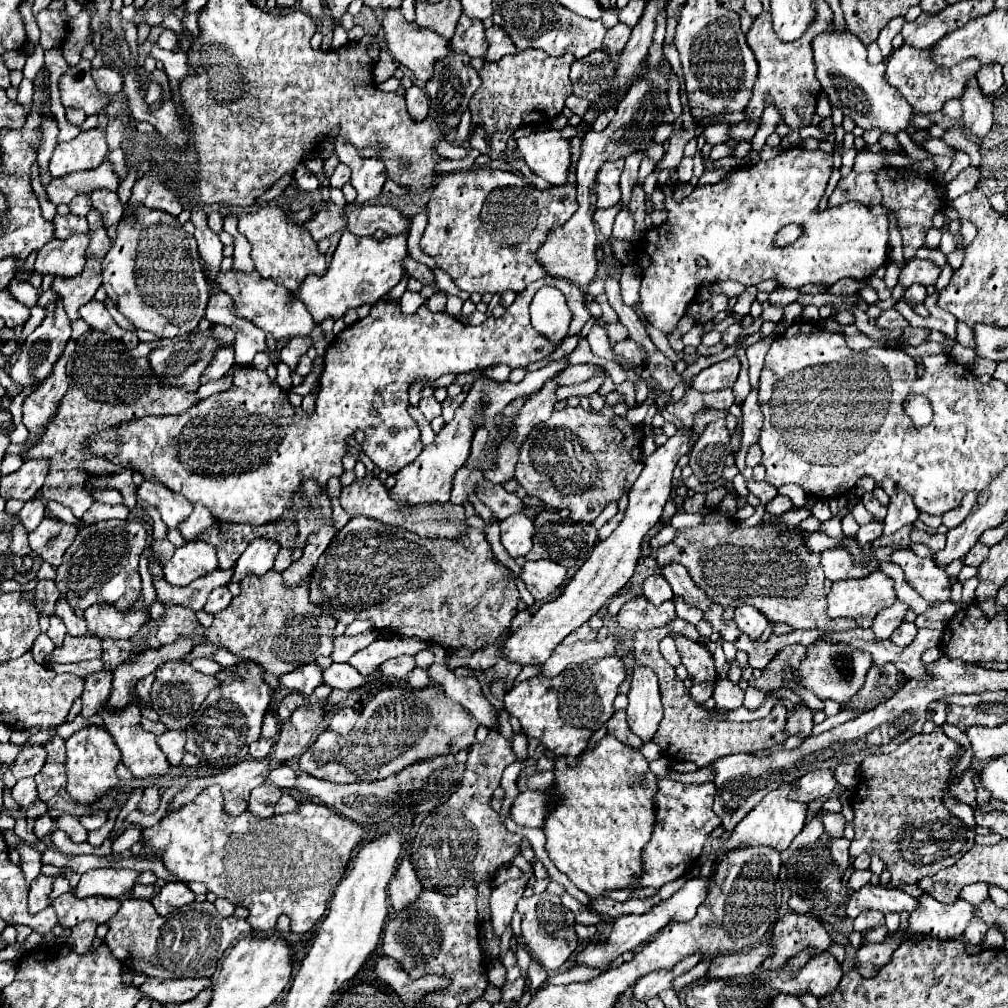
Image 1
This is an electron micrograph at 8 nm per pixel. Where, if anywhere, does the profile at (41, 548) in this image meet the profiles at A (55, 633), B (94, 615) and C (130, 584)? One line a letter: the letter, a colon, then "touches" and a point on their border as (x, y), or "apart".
A: apart
B: apart
C: touches (67, 548)

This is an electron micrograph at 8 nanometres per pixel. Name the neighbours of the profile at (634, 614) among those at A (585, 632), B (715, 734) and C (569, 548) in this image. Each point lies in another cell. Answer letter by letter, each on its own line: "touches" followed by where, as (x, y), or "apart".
A: apart
B: touches (652, 628)
C: apart

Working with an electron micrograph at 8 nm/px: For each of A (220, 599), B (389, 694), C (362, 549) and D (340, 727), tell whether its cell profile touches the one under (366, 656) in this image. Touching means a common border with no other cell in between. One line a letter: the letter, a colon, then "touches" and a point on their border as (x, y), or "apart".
A: apart
B: apart
C: touches (410, 636)
D: apart

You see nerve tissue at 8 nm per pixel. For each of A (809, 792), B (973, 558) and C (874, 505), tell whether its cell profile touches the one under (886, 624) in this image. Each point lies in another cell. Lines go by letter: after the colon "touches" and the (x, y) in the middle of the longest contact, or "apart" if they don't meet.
A: apart
B: apart
C: apart

